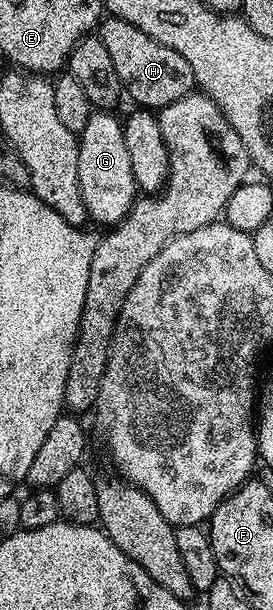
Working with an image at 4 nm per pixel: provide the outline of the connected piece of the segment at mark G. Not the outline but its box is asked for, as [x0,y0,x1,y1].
[77,111,137,227]

